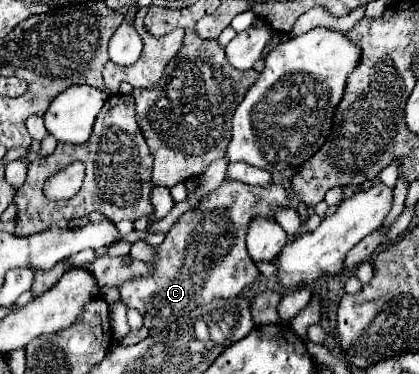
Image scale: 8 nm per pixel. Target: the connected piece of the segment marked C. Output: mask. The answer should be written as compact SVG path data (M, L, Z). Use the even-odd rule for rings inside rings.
M226 178L216 190L176 220L166 234L166 240L156 248L158 260L152 262L154 272L126 282L120 288L122 302L128 308L138 308L142 312L146 328L162 330L178 316L184 316L198 306L210 304L216 298L238 296L260 276L256 264L248 258L246 232L252 220L274 218L272 206L288 206L288 190L282 184L248 186Z

